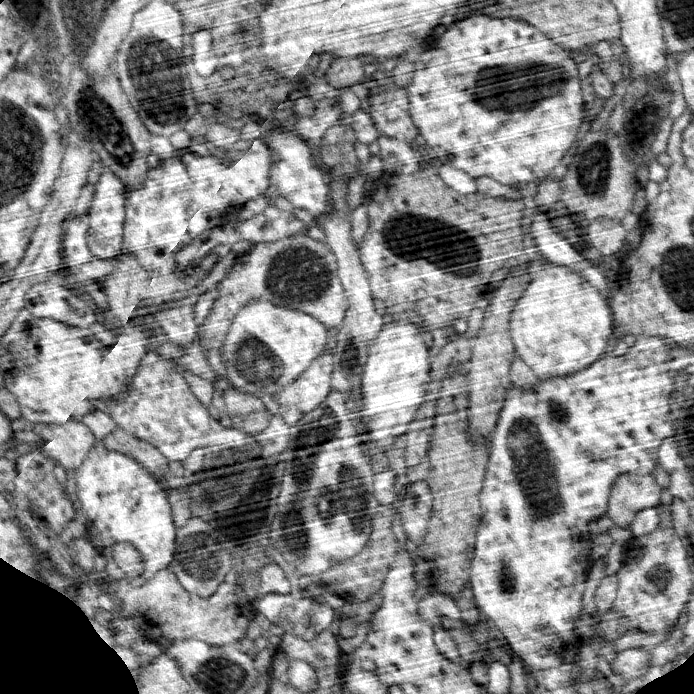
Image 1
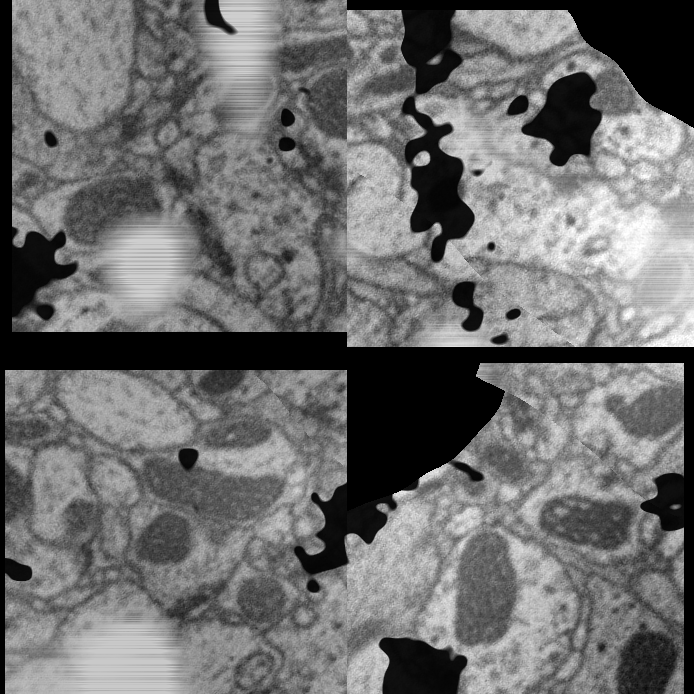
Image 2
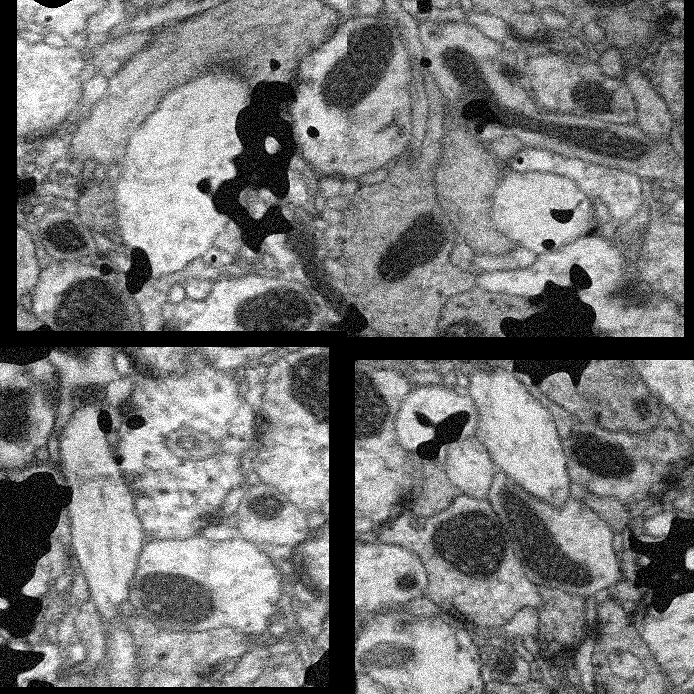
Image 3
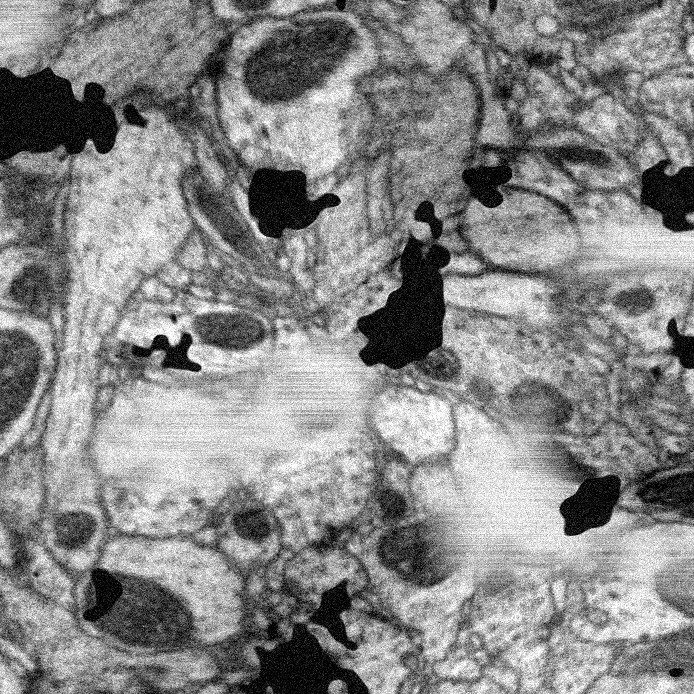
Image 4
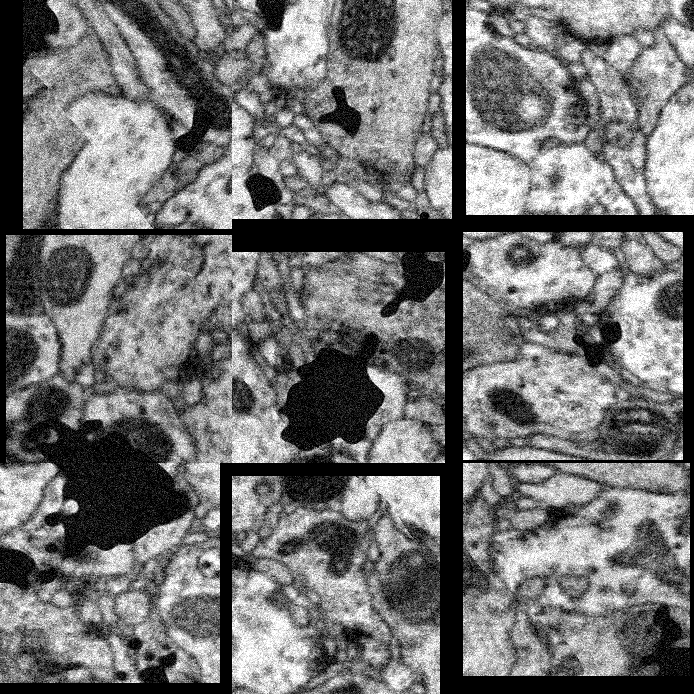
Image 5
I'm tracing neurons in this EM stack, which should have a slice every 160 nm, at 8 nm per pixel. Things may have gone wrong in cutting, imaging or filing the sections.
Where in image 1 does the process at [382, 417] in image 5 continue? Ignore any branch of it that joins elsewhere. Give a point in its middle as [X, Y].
[267, 348]

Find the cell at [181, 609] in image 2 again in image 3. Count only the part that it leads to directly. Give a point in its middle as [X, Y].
[471, 562]

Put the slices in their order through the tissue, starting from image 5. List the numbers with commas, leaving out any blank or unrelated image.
5, 4, 3, 2, 1

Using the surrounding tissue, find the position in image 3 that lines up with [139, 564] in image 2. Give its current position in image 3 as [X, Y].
[438, 543]

